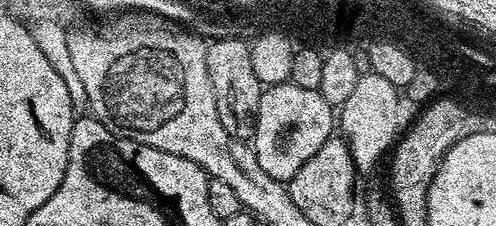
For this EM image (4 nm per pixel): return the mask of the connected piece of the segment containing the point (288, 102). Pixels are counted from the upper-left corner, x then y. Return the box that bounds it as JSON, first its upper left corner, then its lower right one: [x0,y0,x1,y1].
[250,82,334,184]

